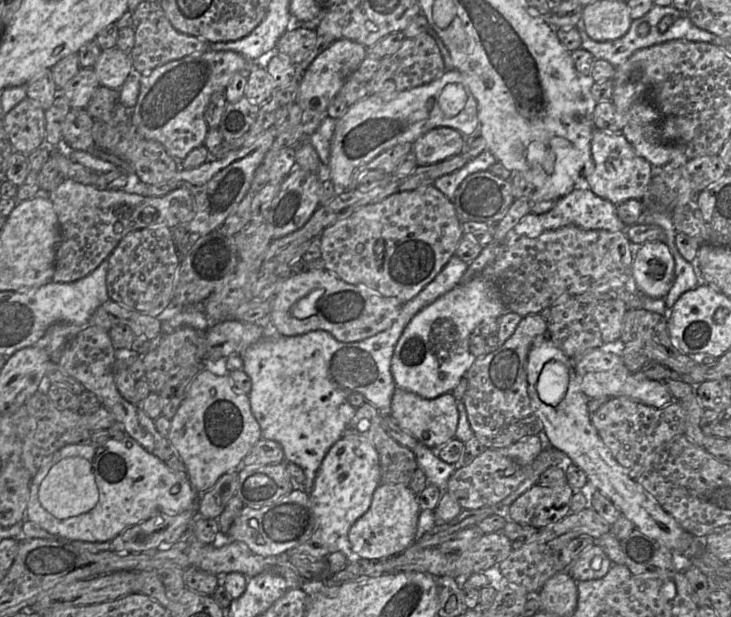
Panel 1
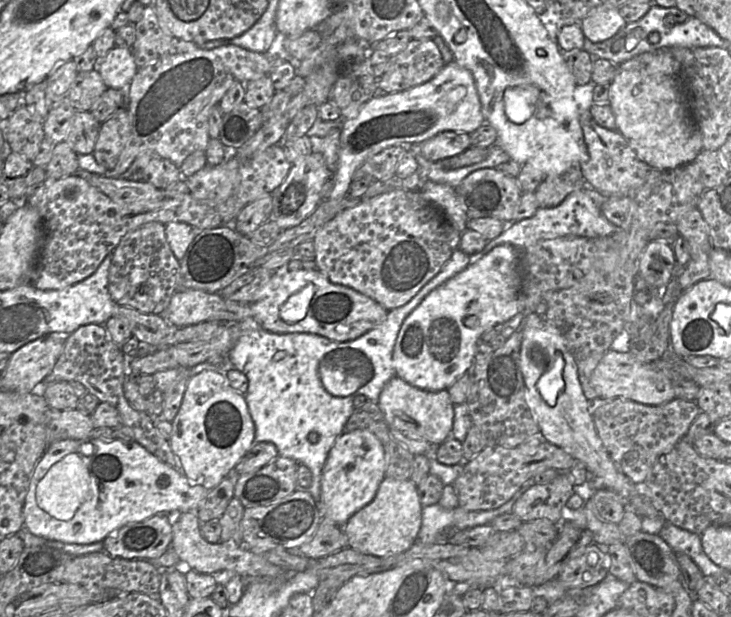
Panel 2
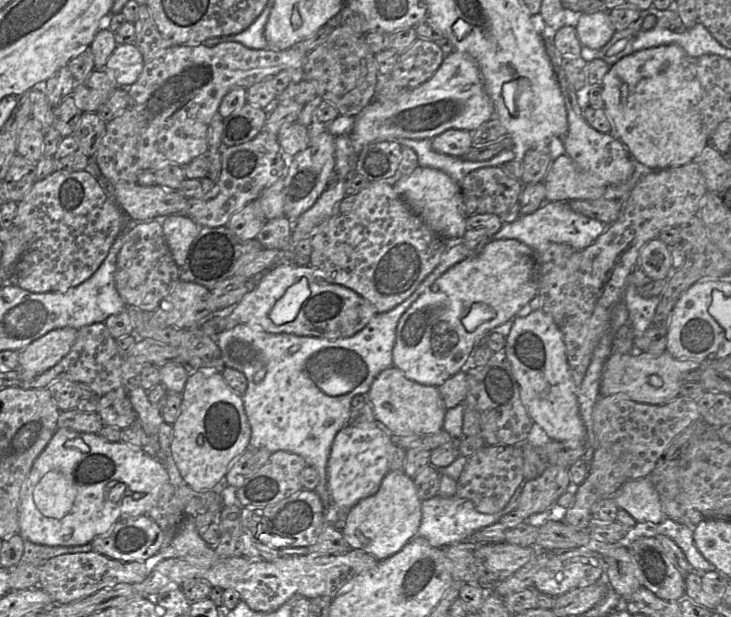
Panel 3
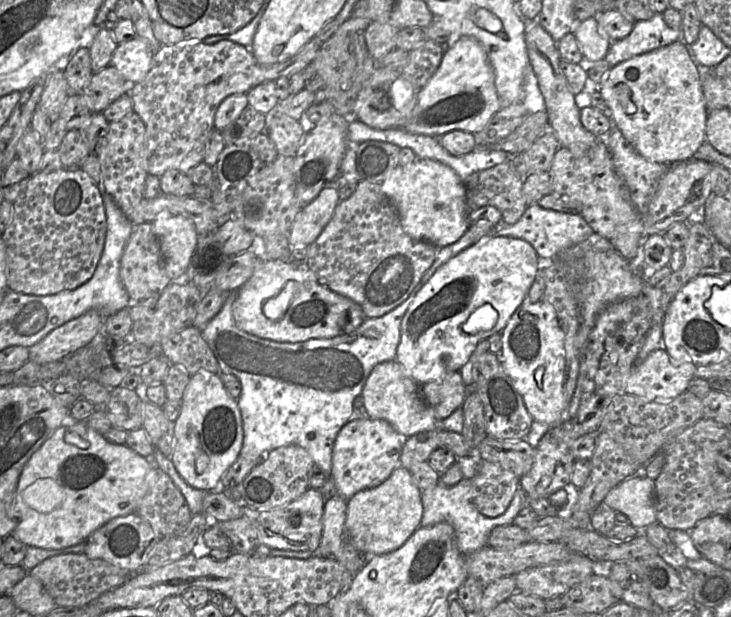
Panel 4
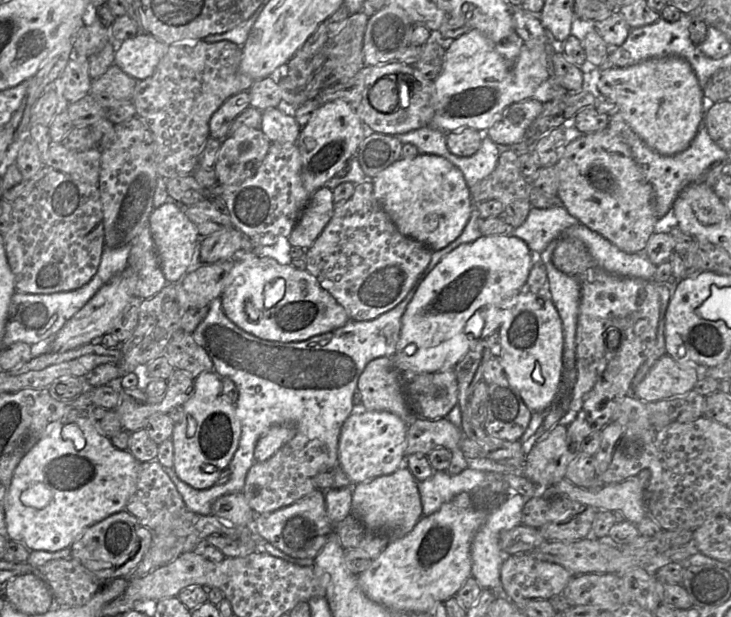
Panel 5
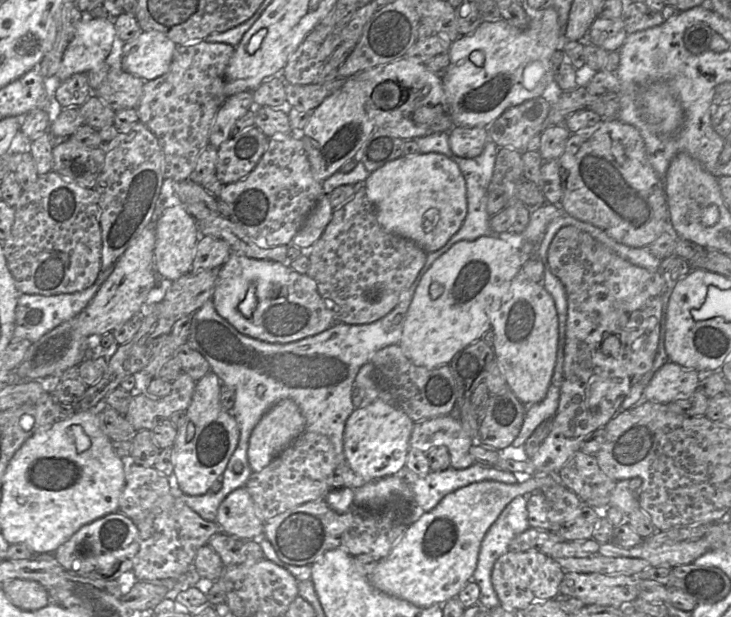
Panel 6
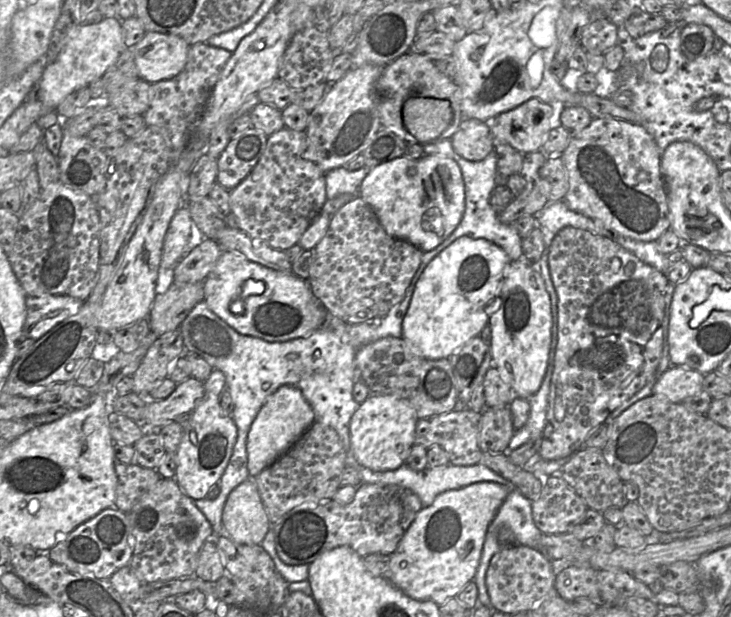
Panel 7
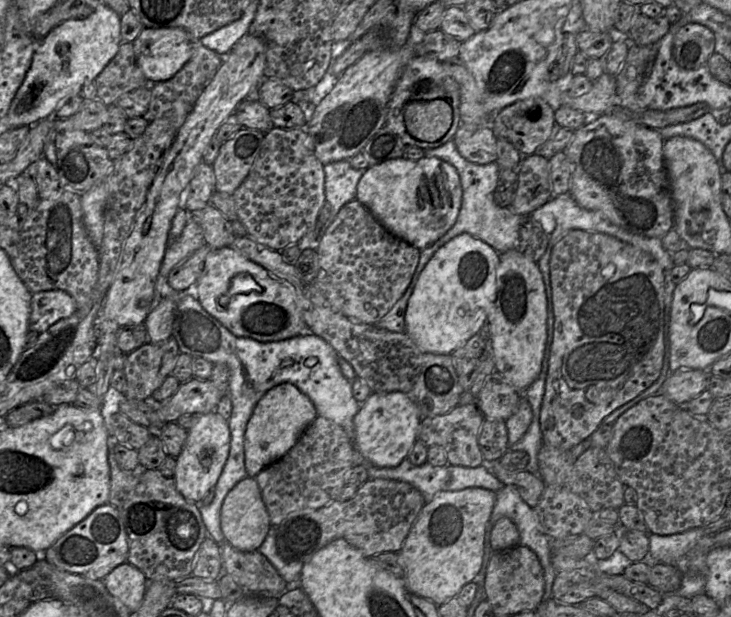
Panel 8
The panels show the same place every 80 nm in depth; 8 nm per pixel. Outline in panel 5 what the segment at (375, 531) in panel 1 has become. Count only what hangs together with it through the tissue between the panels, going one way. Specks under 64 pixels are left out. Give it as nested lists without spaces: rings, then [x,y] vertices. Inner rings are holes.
[[[405,464],[393,474],[352,486],[352,515],[371,531],[403,535],[423,517],[418,481]]]

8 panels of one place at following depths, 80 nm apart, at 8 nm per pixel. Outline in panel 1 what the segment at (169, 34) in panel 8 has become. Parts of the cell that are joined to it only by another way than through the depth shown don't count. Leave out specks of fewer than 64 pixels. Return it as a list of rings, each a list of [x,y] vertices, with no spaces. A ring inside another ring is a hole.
[[[117,47],[101,51],[92,67],[101,86],[120,89],[132,70],[131,58]]]

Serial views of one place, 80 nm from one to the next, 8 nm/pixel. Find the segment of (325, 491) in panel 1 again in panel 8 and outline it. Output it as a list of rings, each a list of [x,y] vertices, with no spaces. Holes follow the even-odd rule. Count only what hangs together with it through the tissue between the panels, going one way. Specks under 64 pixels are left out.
[[[372,392],[354,417],[358,450],[377,467],[396,467],[408,457],[418,439],[421,421],[416,404],[403,392]]]

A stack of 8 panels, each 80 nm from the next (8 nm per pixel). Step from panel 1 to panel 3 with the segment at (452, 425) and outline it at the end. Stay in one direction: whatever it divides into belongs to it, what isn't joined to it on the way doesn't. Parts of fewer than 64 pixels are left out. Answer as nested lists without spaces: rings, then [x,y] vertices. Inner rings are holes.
[[[394,366],[383,370],[374,379],[367,399],[373,406],[375,421],[391,435],[433,434],[443,429],[447,409],[438,388],[410,380]]]

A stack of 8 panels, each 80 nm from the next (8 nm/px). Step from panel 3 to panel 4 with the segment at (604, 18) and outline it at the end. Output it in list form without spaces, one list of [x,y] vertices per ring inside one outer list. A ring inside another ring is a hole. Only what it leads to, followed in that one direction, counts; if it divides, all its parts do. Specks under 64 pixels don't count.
[[[596,17],[580,22],[574,35],[586,62],[596,62],[605,58],[611,40],[599,26]]]

